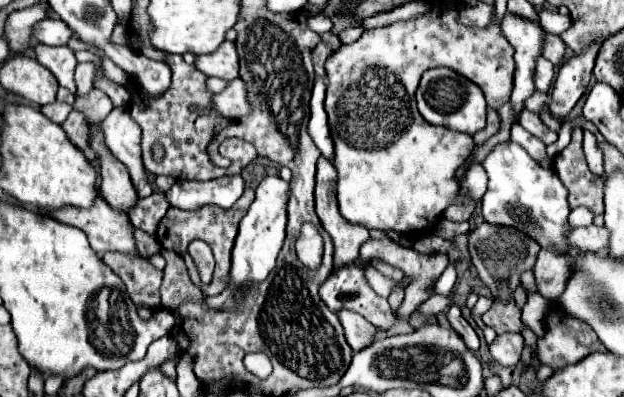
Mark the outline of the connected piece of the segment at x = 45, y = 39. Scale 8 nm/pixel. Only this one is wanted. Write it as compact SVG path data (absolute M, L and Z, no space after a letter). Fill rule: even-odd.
M44 18L34 26L34 40L48 46L64 46L72 38L72 30L58 18Z

